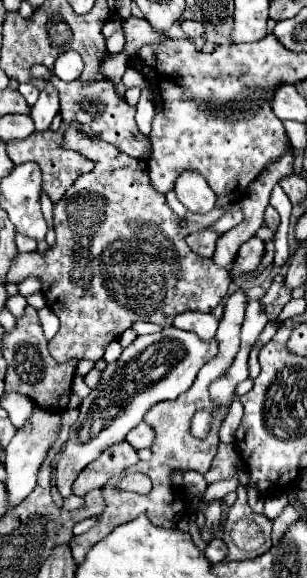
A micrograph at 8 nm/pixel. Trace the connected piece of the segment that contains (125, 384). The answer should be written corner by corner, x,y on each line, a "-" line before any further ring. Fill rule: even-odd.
173,326
165,328
157,334
137,336
133,344
129,344
119,360
109,362
101,372
99,384
91,390
87,398
83,398
79,406
79,418
69,430
69,440
65,444
63,454
59,454
57,462
57,478
55,484
63,498
69,498
71,484
77,474
91,464
105,448
115,442
125,440
127,432
143,422
149,408
161,400
175,400
179,394
187,392
209,358
217,354
217,342
203,342
193,332
177,330
-
131,378
135,378
135,390
131,390

